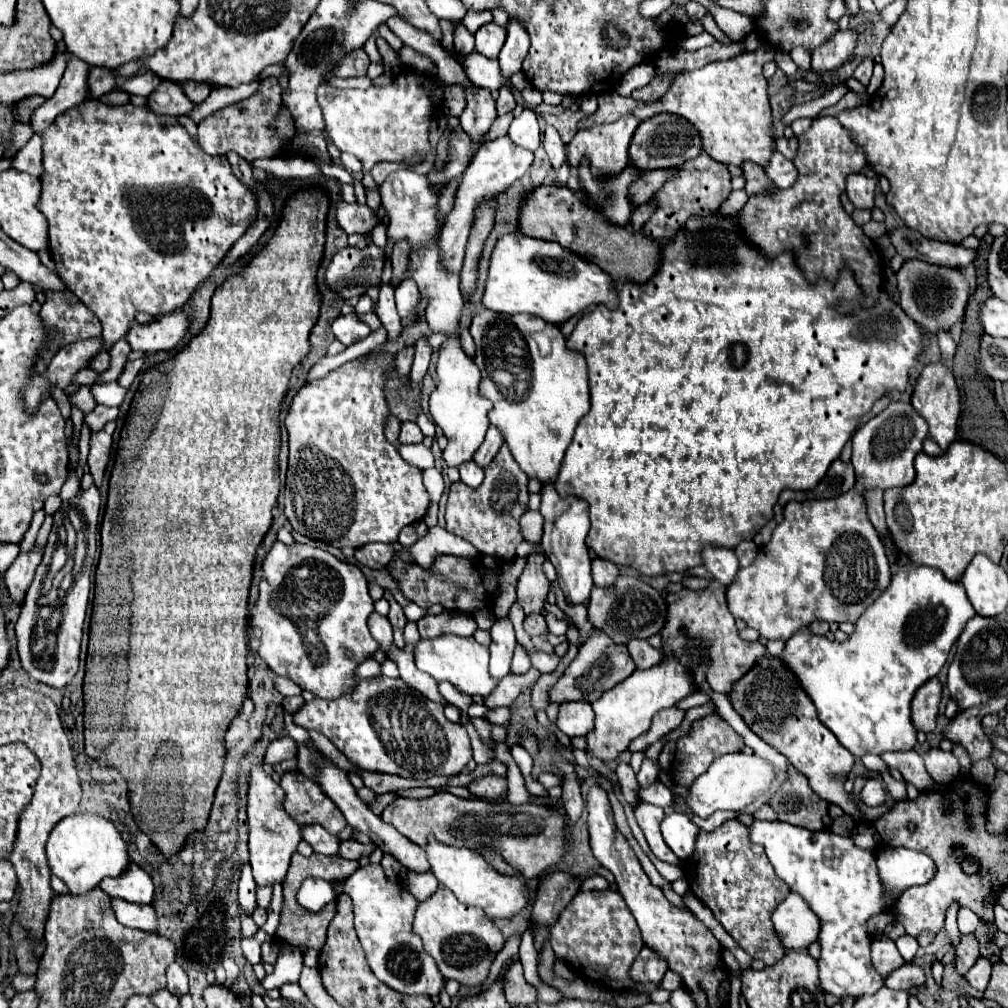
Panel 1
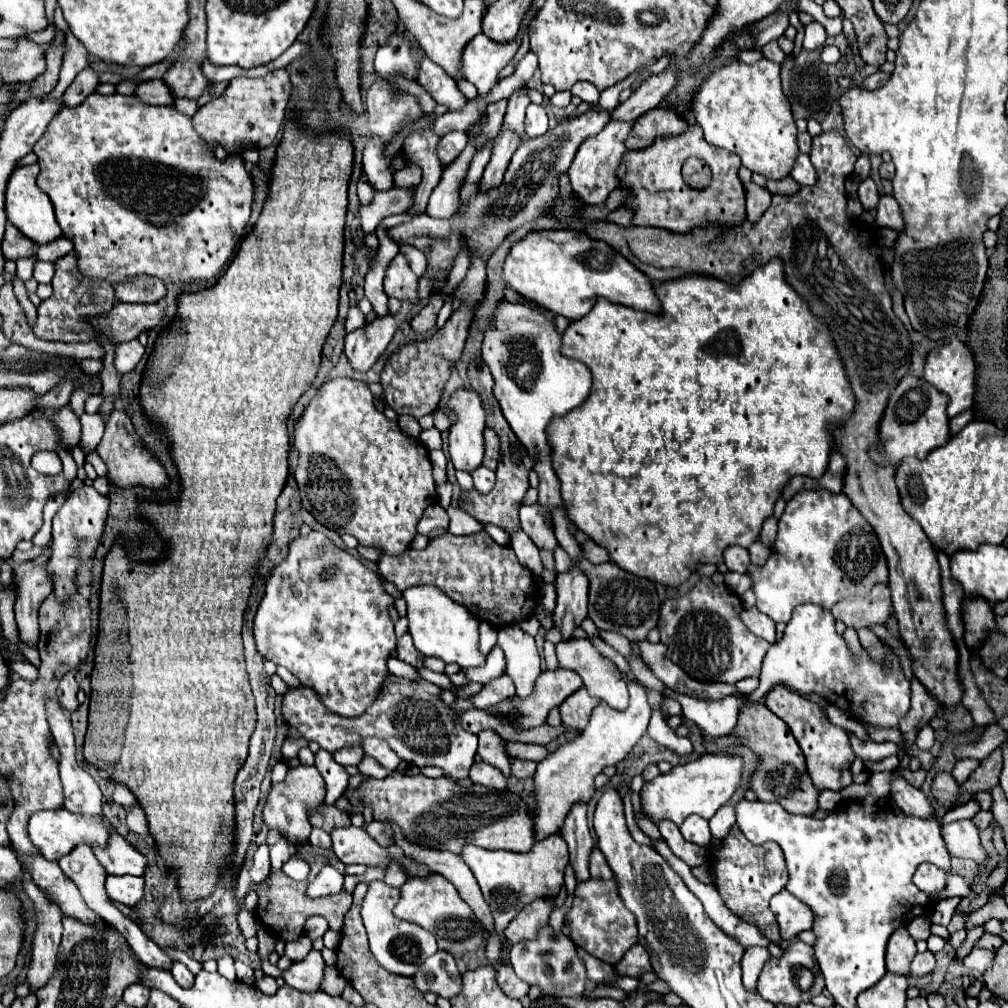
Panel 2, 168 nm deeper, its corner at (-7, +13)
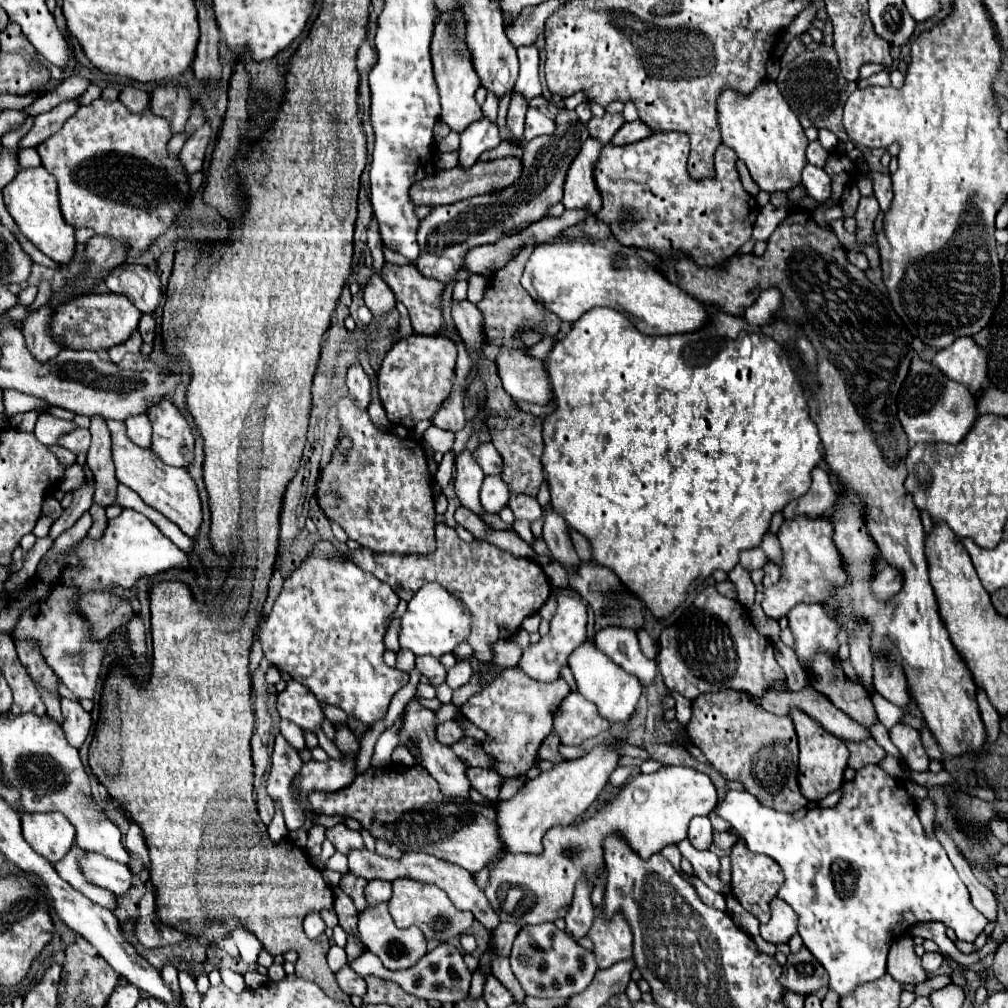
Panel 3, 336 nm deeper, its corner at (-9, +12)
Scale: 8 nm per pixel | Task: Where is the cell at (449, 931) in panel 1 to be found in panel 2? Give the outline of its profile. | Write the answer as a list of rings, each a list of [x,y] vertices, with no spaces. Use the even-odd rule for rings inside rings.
[[[432,874],[428,878],[408,878],[400,888],[400,902],[394,908],[394,914],[400,920],[408,920],[412,924],[422,926],[438,940],[438,950],[450,952],[452,956],[474,954],[482,946],[480,920],[472,914],[472,908],[456,894],[456,886],[452,886],[444,876]]]

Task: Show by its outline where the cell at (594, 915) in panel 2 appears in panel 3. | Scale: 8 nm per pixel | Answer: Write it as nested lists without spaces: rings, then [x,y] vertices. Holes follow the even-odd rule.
[[[598,911],[588,937],[594,943],[594,957],[600,969],[632,957],[632,931],[622,915],[606,921],[602,919],[602,911]]]

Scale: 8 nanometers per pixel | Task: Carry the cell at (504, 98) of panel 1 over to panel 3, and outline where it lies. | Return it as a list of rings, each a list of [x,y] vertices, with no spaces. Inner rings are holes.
[[[486,117],[482,121],[472,123],[462,135],[460,135],[460,153],[458,153],[458,167],[470,169],[478,157],[484,151],[490,151],[498,147],[498,127],[496,123],[490,123]]]

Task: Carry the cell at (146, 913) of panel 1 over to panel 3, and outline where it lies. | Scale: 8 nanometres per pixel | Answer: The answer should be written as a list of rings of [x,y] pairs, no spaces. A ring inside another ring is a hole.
[[[86,853],[86,859],[82,859],[82,871],[86,871],[90,883],[98,883],[98,887],[106,887],[116,895],[122,895],[132,887],[130,869],[112,859],[104,859],[104,855],[98,853]]]

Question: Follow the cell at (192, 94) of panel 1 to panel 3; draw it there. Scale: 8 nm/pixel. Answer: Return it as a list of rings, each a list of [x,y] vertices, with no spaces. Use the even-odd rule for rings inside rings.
[[[156,87],[150,93],[150,111],[154,115],[168,119],[172,127],[172,135],[182,133],[184,125],[190,117],[192,99],[186,89],[174,89],[174,87]]]

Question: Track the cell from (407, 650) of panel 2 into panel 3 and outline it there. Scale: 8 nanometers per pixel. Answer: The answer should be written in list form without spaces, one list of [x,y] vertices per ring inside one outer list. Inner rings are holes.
[[[432,655],[416,657],[416,669],[418,669],[424,677],[428,677],[428,681],[430,681],[432,687],[442,685],[444,679],[446,679],[446,669],[444,669],[444,665],[442,665],[438,659],[434,659]]]

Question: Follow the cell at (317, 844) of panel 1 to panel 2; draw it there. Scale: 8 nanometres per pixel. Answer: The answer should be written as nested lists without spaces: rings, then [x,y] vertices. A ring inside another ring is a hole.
[[[348,826],[348,828],[340,828],[340,830],[332,830],[330,836],[332,836],[332,850],[344,864],[366,864],[366,866],[386,868],[388,862],[396,860],[404,866],[404,870],[412,878],[430,876],[430,872],[424,866],[420,866],[414,860],[410,860],[408,856],[404,856],[400,852],[400,848],[396,848],[396,846],[388,846],[388,848],[378,846],[364,832],[364,828]]]

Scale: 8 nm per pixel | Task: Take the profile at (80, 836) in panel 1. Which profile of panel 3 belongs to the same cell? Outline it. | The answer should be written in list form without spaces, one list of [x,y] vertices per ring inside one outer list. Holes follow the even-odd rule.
[[[26,813],[22,815],[22,835],[38,855],[50,863],[58,863],[74,845],[74,825],[58,813]]]

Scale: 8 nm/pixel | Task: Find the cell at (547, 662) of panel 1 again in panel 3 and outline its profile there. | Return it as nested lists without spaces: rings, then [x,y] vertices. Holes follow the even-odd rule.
[[[588,641],[578,647],[578,651],[574,651],[568,659],[568,665],[574,673],[578,691],[592,703],[596,703],[600,715],[604,719],[608,719],[608,723],[626,723],[626,719],[630,719],[630,715],[634,713],[640,693],[642,693],[642,685],[636,679],[636,675],[624,671],[622,667],[618,667],[610,657],[606,657],[600,649],[596,649],[594,645],[590,645]]]

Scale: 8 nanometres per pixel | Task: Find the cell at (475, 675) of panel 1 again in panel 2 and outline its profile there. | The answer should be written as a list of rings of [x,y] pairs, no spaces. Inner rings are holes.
[[[414,586],[402,594],[408,602],[408,632],[414,638],[414,646],[424,656],[434,656],[446,664],[458,664],[460,668],[484,666],[486,656],[478,648],[480,620],[466,608],[452,602],[442,590],[434,586]]]

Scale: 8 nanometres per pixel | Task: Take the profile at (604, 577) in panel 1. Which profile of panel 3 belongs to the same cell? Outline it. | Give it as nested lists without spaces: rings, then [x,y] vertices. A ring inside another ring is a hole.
[[[568,529],[568,531],[570,531],[570,537],[572,537],[572,543],[574,543],[574,549],[576,549],[578,557],[582,561],[590,561],[592,559],[592,553],[590,553],[590,545],[588,545],[586,537],[582,533],[574,531],[574,529]]]

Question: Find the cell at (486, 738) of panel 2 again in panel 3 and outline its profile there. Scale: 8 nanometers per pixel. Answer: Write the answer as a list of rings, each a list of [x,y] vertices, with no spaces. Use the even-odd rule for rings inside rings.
[[[506,779],[502,783],[502,789],[500,789],[500,795],[498,795],[498,801],[504,801],[504,799],[510,799],[510,795],[514,795],[520,787],[522,787],[524,779]]]

